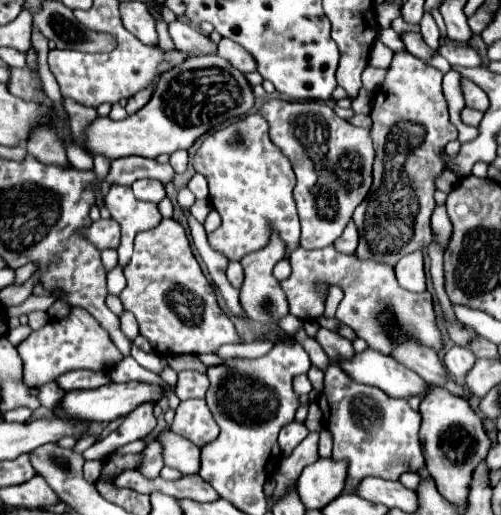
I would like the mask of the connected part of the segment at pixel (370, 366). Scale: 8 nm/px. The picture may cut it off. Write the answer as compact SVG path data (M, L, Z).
M370 348L356 354L354 360L340 362L340 366L356 382L376 386L394 398L424 396L426 392L426 382L416 372L404 368L392 356L374 352Z

